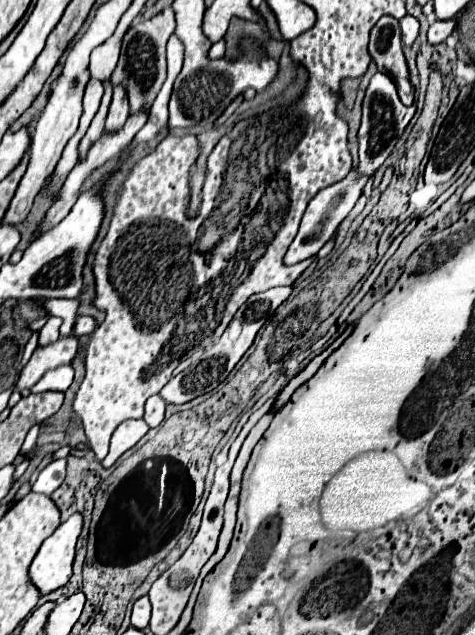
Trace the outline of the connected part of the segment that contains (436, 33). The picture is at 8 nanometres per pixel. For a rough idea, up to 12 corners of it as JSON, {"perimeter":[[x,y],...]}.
{"perimeter":[[455,19],[435,21],[429,27],[429,43],[443,43],[455,27]]}

